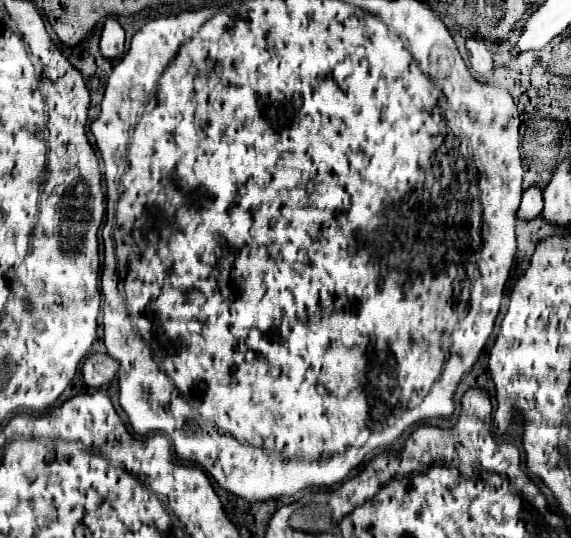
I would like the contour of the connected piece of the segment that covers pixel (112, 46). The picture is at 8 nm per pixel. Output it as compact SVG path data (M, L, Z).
M108 18L104 22L100 36L100 54L104 58L118 58L122 52L124 52L124 30L114 18Z

